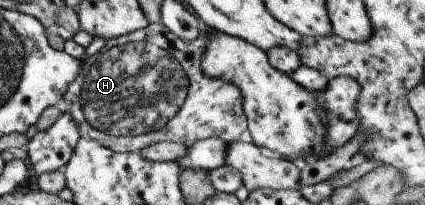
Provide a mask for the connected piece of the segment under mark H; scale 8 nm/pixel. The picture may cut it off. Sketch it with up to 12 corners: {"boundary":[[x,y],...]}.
{"boundary":[[159,22],[81,57],[57,107],[116,153],[227,144],[241,93]]}

